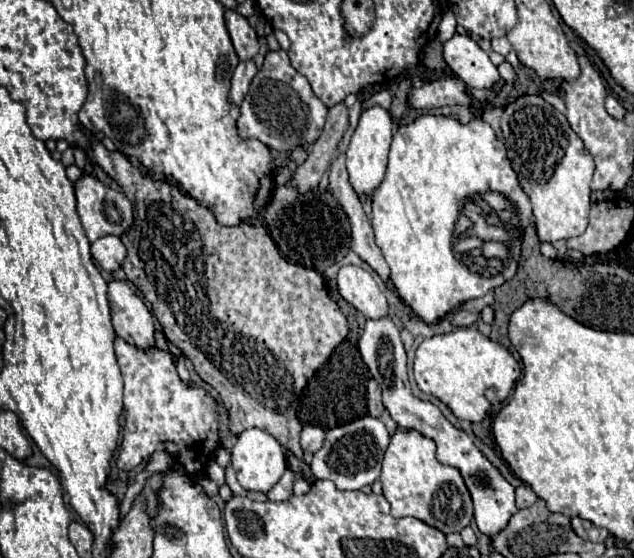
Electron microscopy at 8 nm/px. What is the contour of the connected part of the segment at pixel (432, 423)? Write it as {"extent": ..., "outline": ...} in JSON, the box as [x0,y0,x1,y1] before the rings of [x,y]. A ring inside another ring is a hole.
{"extent":[359,317,519,537],"outline":[[[389,317],[379,319],[379,321],[367,321],[365,331],[359,339],[359,351],[361,351],[365,365],[369,367],[371,375],[373,375],[373,379],[383,389],[383,405],[391,413],[397,427],[409,429],[409,431],[419,431],[423,437],[435,441],[437,461],[459,469],[459,473],[463,475],[463,481],[465,481],[465,485],[471,493],[473,505],[475,505],[475,521],[477,521],[479,531],[485,533],[487,537],[497,535],[509,523],[509,519],[519,511],[515,505],[515,487],[475,447],[473,439],[463,429],[457,429],[453,423],[447,421],[447,417],[439,411],[437,405],[413,395],[411,383],[407,379],[407,355],[405,355],[403,343],[399,339],[399,329],[395,327],[395,323]]]}

